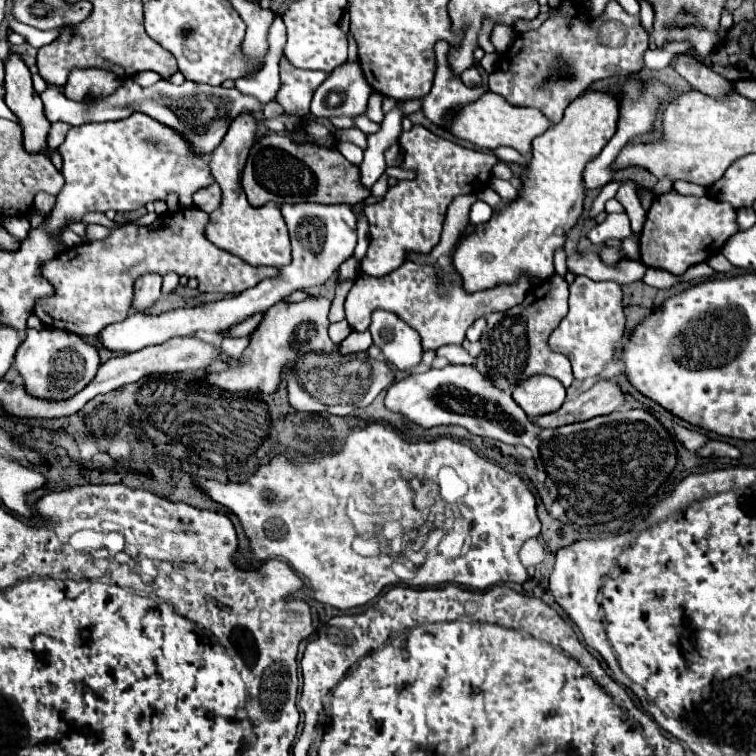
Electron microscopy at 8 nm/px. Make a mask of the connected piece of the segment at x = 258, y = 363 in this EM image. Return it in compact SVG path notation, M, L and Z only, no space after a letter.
M309 297L301 303L279 301L277 305L267 309L261 325L251 333L251 343L247 347L247 353L243 355L241 367L209 375L207 383L219 385L223 391L273 393L279 385L281 369L287 363L287 359L299 359L313 351L333 353L333 341L327 335L329 307L331 301L325 297Z

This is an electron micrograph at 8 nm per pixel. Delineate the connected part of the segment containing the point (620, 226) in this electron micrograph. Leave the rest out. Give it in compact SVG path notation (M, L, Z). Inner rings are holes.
M611 213L601 225L595 225L587 233L587 239L595 245L603 245L605 239L625 239L629 235L631 235L631 227L627 213Z

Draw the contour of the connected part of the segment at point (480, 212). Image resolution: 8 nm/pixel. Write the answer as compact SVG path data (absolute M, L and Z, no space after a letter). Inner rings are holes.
M477 199L477 201L471 205L471 211L469 211L469 223L471 223L471 225L487 223L487 221L491 219L491 215L493 215L493 209L491 209L487 203L483 203L483 201Z

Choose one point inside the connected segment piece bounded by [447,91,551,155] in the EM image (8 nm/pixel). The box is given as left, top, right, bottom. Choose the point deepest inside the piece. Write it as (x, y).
(491, 122)

